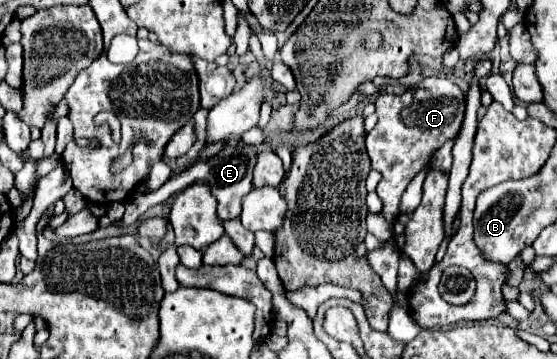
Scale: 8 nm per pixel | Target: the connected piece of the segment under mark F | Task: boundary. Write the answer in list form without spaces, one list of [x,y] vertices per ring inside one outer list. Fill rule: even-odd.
[[[425,77],[401,95],[377,95],[375,105],[379,121],[373,131],[369,131],[365,143],[371,167],[383,175],[377,185],[377,195],[383,201],[383,217],[393,223],[399,215],[399,201],[409,181],[429,163],[433,151],[447,139],[457,137],[465,115],[465,95],[447,77]],[[421,89],[427,89],[427,93],[421,93]]]

